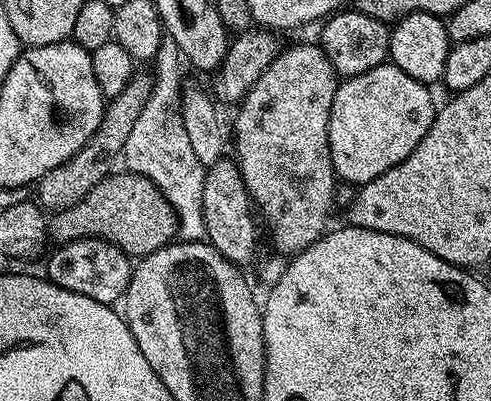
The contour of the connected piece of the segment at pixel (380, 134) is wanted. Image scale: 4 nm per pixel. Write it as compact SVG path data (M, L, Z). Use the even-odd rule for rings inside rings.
M390 61L360 75L344 78L333 97L333 109L329 113L329 149L336 176L347 183L362 185L405 161L405 157L417 149L421 137L429 133L429 125L435 120L437 103L431 100L431 91L428 84L409 77L409 73Z

